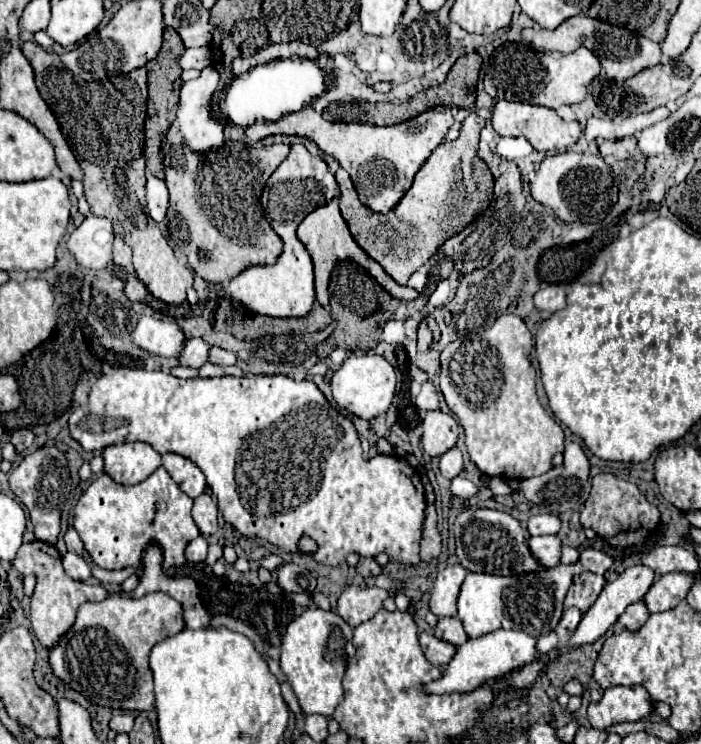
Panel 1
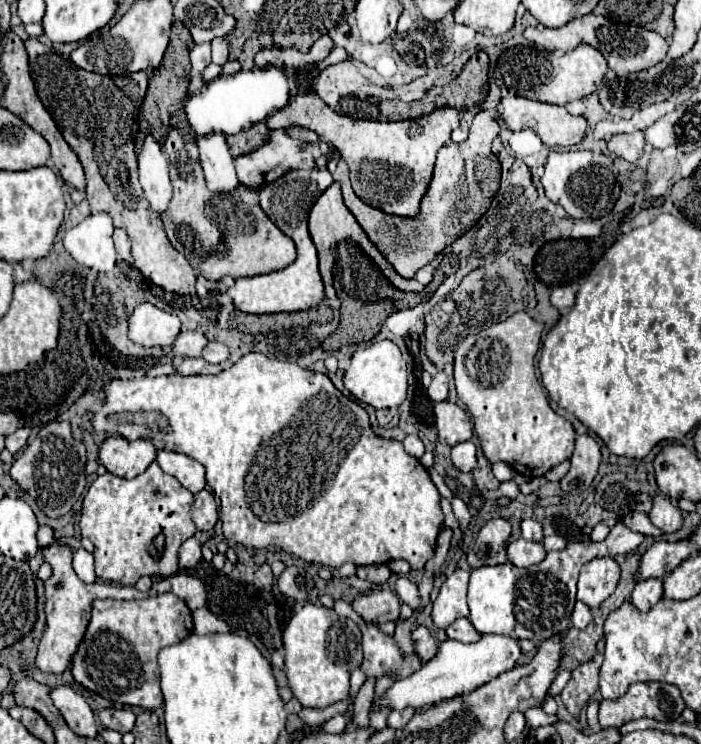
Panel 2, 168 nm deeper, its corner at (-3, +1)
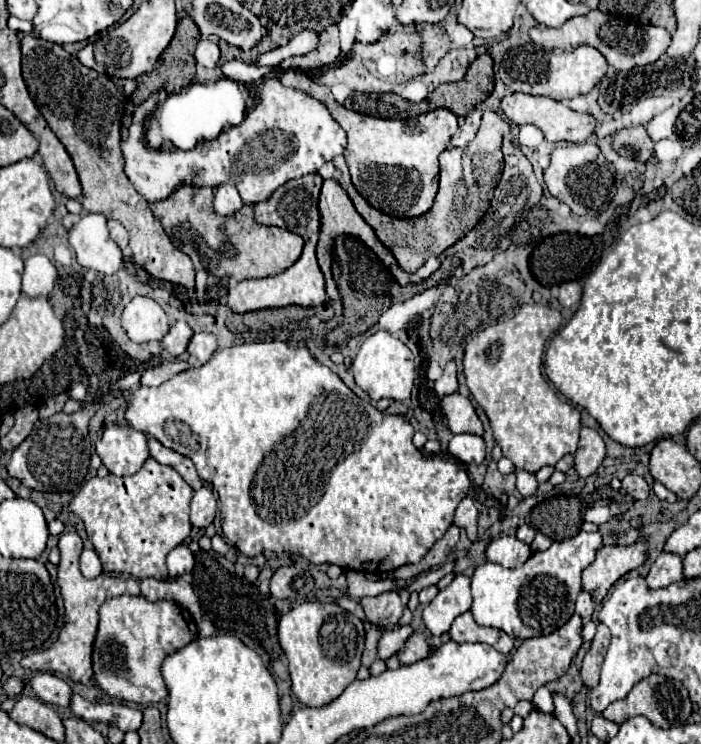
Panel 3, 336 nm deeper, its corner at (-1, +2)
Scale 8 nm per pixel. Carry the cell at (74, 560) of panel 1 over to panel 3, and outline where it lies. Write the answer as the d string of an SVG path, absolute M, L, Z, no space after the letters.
M83 549L81 551L81 557L79 557L79 567L81 567L81 573L89 579L95 579L103 573L101 569L101 561L97 557L97 553L93 549Z

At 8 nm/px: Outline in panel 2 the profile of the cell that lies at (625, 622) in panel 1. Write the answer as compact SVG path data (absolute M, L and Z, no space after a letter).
M649 578L649 580L641 580L635 586L635 590L631 594L631 602L639 610L649 610L651 606L655 606L655 602L659 602L661 596L663 596L663 580Z

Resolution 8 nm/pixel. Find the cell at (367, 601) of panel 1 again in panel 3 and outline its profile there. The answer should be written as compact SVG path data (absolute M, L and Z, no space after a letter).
M387 591L377 597L363 597L361 607L371 623L379 623L385 627L393 627L403 615L403 605L397 591Z

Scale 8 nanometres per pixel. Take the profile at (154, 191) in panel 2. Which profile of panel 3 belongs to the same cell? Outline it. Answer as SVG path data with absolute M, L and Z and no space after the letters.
M271 77L259 85L255 107L245 115L243 123L223 131L211 141L199 141L195 149L153 149L145 139L145 117L149 117L157 103L159 93L151 95L133 113L129 139L121 141L125 155L125 173L135 185L137 193L149 203L169 197L179 183L209 185L231 183L239 189L245 203L253 205L265 201L279 185L289 179L317 173L319 167L343 153L347 139L339 123L329 115L327 107L301 91L283 87L279 79Z

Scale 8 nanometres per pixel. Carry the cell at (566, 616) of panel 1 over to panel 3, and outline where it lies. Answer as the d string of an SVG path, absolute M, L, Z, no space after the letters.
M581 591L581 593L579 593L579 597L577 597L575 613L577 613L577 615L581 615L581 617L585 619L585 617L591 617L591 615L593 615L593 611L595 611L595 603L591 601L591 595L589 595L589 593L585 593L585 591Z

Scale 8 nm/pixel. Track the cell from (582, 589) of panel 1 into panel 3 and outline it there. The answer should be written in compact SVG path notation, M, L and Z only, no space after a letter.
M615 545L601 547L595 561L583 571L583 591L587 591L595 603L601 603L613 583L625 573L637 569L645 561L645 545Z

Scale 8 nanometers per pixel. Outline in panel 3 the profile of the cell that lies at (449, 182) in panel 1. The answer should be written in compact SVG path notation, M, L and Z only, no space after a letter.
M483 111L481 127L475 135L475 139L465 147L453 147L445 149L439 155L439 167L441 167L441 177L439 177L439 191L433 201L433 207L429 213L413 219L397 219L389 217L377 209L373 209L353 187L349 179L349 169L345 165L345 157L339 155L333 159L337 171L341 173L339 185L345 189L349 199L353 201L357 213L373 227L377 233L379 241L393 253L397 259L399 267L407 273L417 271L429 257L439 257L447 247L457 243L461 237L465 237L477 221L485 215L489 209L489 203L493 199L493 191L501 179L501 169L503 169L503 153L501 153L501 139L503 133L509 129L509 123L503 121L497 113L493 111Z

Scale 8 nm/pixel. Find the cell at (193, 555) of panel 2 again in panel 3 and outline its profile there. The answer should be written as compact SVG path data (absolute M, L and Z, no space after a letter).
M177 545L169 555L167 555L167 569L171 577L181 577L185 573L191 573L195 565L193 553L187 545Z

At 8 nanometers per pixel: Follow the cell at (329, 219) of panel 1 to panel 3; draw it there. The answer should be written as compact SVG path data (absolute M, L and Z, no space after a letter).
M325 181L323 183L323 189L321 189L321 195L319 195L319 213L321 213L321 233L319 233L319 245L317 245L317 261L319 261L319 267L325 275L325 283L327 283L327 295L331 301L339 301L339 293L337 293L337 287L335 287L335 281L331 277L331 261L333 261L333 255L331 255L331 247L333 247L333 239L337 235L355 235L359 237L381 261L383 265L391 271L391 275L397 279L399 285L409 285L409 283L419 283L421 279L417 277L417 273L405 273L403 269L399 269L395 257L391 255L391 251L387 247L383 247L383 243L377 239L375 231L363 221L363 217L355 211L351 199L347 197L347 193L335 183L335 181Z

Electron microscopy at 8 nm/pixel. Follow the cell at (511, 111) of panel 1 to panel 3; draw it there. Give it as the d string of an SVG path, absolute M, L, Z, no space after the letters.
M507 93L501 101L501 109L505 117L515 125L535 125L545 133L545 139L551 143L569 141L569 143L581 143L595 131L595 119L591 115L581 115L569 109L565 103L549 99L549 97L533 97L525 93Z

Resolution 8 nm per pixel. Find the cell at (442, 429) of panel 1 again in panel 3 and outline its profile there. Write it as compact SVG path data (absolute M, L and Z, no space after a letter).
M459 393L447 395L441 399L441 409L447 417L447 425L451 433L471 433L471 435L483 435L483 423L477 417L471 401Z

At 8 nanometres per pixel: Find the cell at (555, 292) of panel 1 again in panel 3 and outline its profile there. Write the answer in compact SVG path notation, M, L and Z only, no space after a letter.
M575 281L563 283L563 285L559 287L559 297L557 297L557 299L559 299L561 307L565 307L565 309L577 305L579 299L581 299L581 287L579 287L579 283L575 283Z

